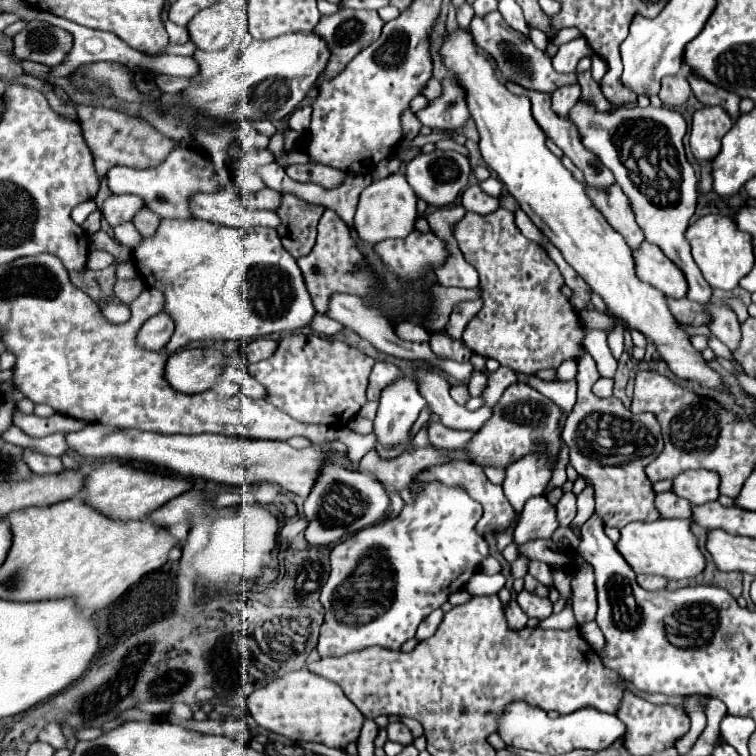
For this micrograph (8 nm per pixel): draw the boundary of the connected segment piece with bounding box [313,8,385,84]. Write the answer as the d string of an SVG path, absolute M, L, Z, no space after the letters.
M345 8L345 10L339 10L339 12L331 14L331 16L321 16L321 20L319 20L319 24L317 24L317 28L313 32L317 36L321 36L325 40L325 44L329 44L331 56L329 56L327 68L321 72L317 84L323 84L325 80L331 80L335 74L339 74L349 64L349 60L357 52L361 52L363 48L373 44L379 38L383 24L385 22L379 18L379 14L375 10L351 10L351 8Z

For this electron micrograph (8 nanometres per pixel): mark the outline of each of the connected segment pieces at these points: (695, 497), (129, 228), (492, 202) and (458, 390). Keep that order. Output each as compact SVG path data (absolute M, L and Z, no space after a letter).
M685 470L673 478L673 492L699 506L719 498L721 478L709 470Z
M125 222L125 224L115 226L113 232L115 232L115 238L121 244L125 244L127 248L135 248L139 244L139 240L141 240L141 234L135 230L135 226L131 222Z
M479 184L469 186L469 188L461 194L461 198L463 198L463 206L465 206L467 212L489 214L489 212L497 210L497 206L499 206L499 200L493 198L493 196L489 196L489 194L485 194L485 192L479 188Z
M457 383L453 385L450 390L454 390L455 402L461 404L461 406L465 406L467 400L471 398L471 396L469 396L469 388L465 383Z

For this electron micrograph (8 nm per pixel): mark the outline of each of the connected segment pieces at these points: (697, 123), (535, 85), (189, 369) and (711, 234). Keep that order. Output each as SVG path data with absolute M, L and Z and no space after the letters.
M703 106L693 114L689 144L693 154L709 162L721 150L721 138L733 126L733 118L721 106Z
M491 12L485 18L473 18L469 32L473 34L475 44L493 56L493 60L497 62L497 68L503 74L503 80L507 82L515 82L527 90L539 90L539 92L555 92L557 88L565 84L577 82L575 74L555 72L551 66L551 58L539 48L535 48L535 44L529 38L525 38L521 32L507 26L507 22L501 18L499 12Z
M211 348L179 350L169 356L165 380L181 394L199 394L217 384L223 372L223 354Z
M721 214L703 216L687 228L685 236L691 244L691 254L695 264L699 266L711 288L721 288L721 290L737 288L739 280L747 276L747 272L755 264L753 236L749 236L749 232L741 232L731 216L721 216Z

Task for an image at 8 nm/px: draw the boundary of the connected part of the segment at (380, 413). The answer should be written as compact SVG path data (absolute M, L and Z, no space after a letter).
M397 378L381 390L381 402L375 418L375 434L383 446L409 444L409 430L423 410L425 400L411 378Z

